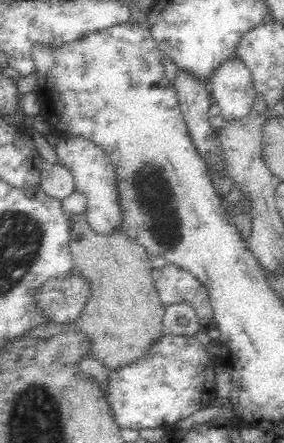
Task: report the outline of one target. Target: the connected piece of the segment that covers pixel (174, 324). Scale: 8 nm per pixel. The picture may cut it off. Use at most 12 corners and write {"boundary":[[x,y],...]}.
{"boundary":[[187,301],[164,305],[163,325],[173,335],[202,329]]}

